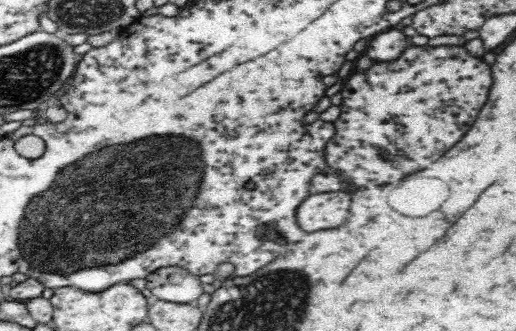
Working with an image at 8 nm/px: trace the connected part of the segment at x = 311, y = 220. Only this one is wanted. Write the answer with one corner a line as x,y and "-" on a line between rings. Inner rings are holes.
335,191
334,195
311,193
298,206
296,221
308,233
340,227
342,221
348,217
348,209
350,195
344,191

